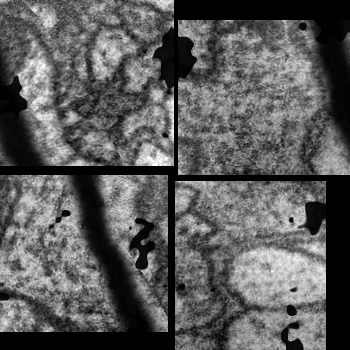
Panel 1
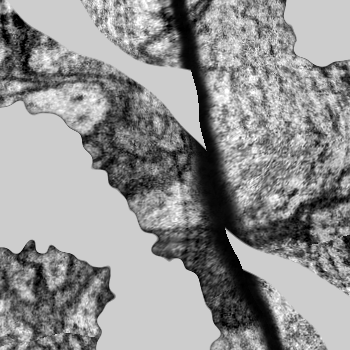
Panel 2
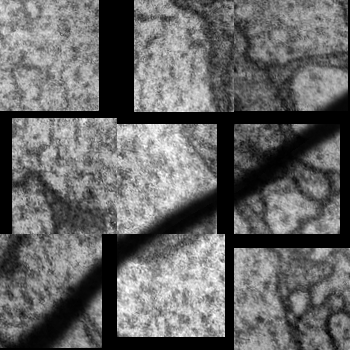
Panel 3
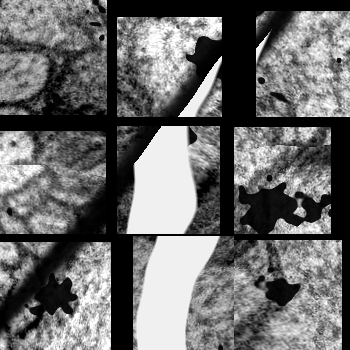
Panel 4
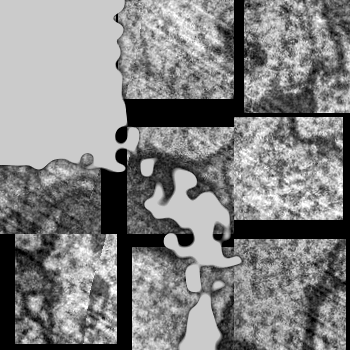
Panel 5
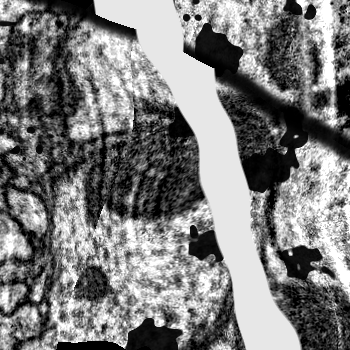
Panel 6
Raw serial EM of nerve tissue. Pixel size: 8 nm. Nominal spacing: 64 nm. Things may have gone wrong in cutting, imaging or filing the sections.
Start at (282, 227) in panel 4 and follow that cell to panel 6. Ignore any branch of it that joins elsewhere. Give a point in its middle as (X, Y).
(346, 168)

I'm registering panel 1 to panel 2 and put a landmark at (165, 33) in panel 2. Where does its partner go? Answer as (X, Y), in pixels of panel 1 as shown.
(200, 217)

